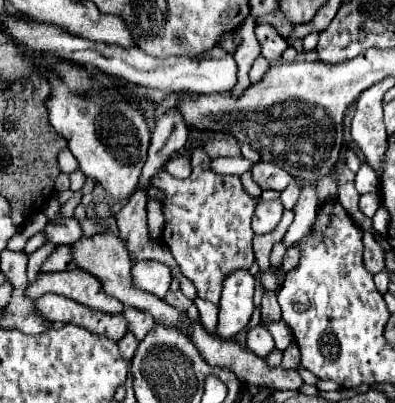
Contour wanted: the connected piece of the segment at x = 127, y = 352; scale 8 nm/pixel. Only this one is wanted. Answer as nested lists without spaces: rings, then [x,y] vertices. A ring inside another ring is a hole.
[[[127,331],[125,337],[119,341],[119,349],[123,351],[123,357],[125,357],[127,361],[129,361],[131,355],[135,353],[135,347],[137,347],[137,337],[135,337],[131,331]]]

